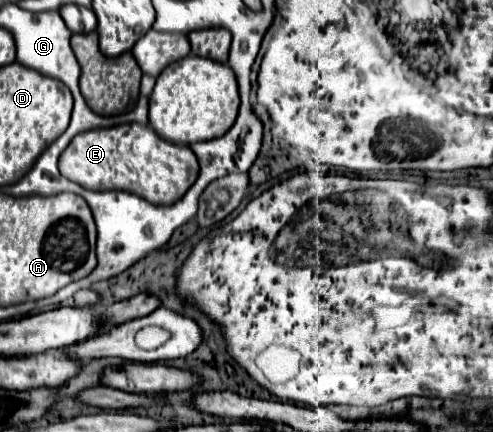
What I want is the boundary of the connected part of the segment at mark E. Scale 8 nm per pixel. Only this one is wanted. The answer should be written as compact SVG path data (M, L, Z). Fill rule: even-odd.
M120 124L80 132L60 154L60 174L88 190L126 190L152 204L174 204L198 178L198 160L190 146L160 138L148 124Z

